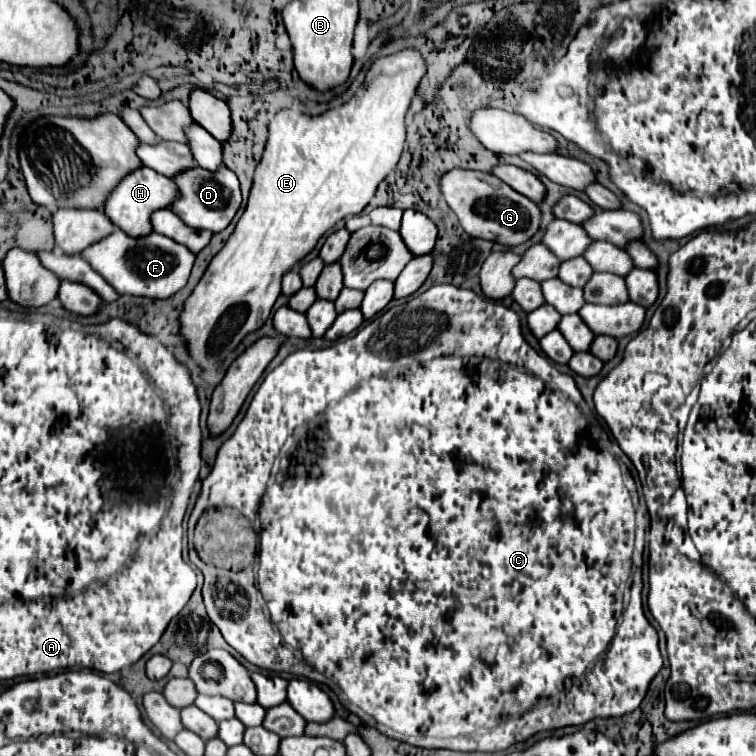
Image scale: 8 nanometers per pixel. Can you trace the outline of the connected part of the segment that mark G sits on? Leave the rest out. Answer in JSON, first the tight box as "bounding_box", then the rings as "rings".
{"bounding_box":[440,168,540,246],"rings":[[[454,168],[440,178],[440,192],[448,202],[450,210],[458,216],[464,232],[474,238],[500,242],[504,246],[516,246],[532,238],[534,232],[538,230],[540,224],[538,206],[488,172]]]}

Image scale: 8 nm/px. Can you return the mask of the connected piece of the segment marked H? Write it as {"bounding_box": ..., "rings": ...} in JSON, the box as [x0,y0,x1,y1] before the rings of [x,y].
{"bounding_box":[104,166,176,238],"rings":[[[140,166],[138,170],[126,174],[116,184],[116,190],[112,190],[112,194],[104,202],[104,212],[112,220],[112,224],[116,224],[126,234],[138,238],[152,232],[150,214],[158,208],[166,208],[168,204],[172,204],[174,198],[176,198],[176,184],[172,182],[172,178],[164,178],[162,174],[156,174],[152,168]]]}

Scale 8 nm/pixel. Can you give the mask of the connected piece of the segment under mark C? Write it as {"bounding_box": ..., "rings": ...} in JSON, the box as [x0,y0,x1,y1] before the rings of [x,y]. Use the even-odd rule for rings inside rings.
{"bounding_box":[187,284,662,752],"rings":[[[436,284],[436,286],[428,288],[426,292],[410,298],[404,304],[396,304],[396,306],[388,308],[384,314],[378,314],[374,320],[368,320],[364,324],[364,328],[360,328],[356,334],[352,334],[348,338],[340,338],[340,340],[336,340],[328,348],[320,348],[320,350],[304,348],[304,350],[292,352],[280,366],[276,366],[274,370],[270,370],[266,374],[266,380],[260,384],[258,392],[254,394],[252,404],[248,408],[246,416],[244,416],[244,420],[238,424],[236,432],[220,446],[220,450],[216,454],[216,460],[214,460],[214,466],[212,466],[212,472],[202,482],[202,492],[200,492],[200,496],[196,500],[196,506],[193,507],[189,517],[187,531],[188,555],[191,563],[204,574],[202,596],[204,596],[204,604],[206,604],[210,620],[220,628],[224,640],[236,652],[240,652],[248,662],[252,662],[254,666],[258,666],[262,670],[272,670],[272,672],[290,672],[290,674],[304,676],[304,678],[314,680],[314,682],[327,684],[337,695],[342,705],[350,712],[358,714],[364,722],[368,722],[368,716],[372,716],[374,722],[376,722],[376,728],[380,732],[384,732],[389,738],[402,740],[402,742],[408,742],[408,744],[414,744],[414,746],[422,746],[422,748],[450,748],[450,750],[460,750],[460,752],[474,752],[474,750],[478,750],[478,752],[502,752],[508,746],[512,746],[514,742],[522,742],[522,740],[526,740],[532,734],[542,732],[542,730],[554,730],[554,728],[562,728],[562,726],[576,726],[576,724],[584,724],[584,722],[588,722],[592,718],[624,716],[624,714],[636,710],[640,706],[646,690],[648,690],[648,684],[652,682],[652,678],[662,668],[662,656],[660,656],[660,650],[658,650],[658,634],[650,626],[650,622],[646,620],[644,610],[642,610],[643,583],[641,568],[636,568],[632,575],[630,604],[622,612],[622,594],[624,594],[624,586],[626,586],[626,582],[630,578],[630,566],[632,566],[630,556],[632,556],[632,548],[634,548],[634,506],[632,506],[630,494],[628,494],[628,490],[624,486],[620,466],[614,460],[612,452],[608,450],[610,448],[608,434],[604,432],[604,428],[600,428],[590,418],[591,413],[592,411],[583,396],[580,396],[578,388],[576,388],[574,378],[570,374],[562,374],[546,356],[538,354],[524,340],[524,336],[520,332],[520,320],[518,320],[518,314],[514,310],[510,310],[510,308],[498,304],[498,302],[484,300],[476,292],[464,290],[464,288],[458,288],[458,286]],[[280,464],[282,464],[282,470],[278,474],[280,476],[280,484],[268,486],[268,482],[277,473],[274,472],[274,466]],[[220,506],[236,508],[238,512],[242,512],[250,520],[252,518],[260,518],[260,534],[257,535],[256,533],[256,546],[258,546],[258,536],[260,536],[260,554],[258,554],[258,562],[260,564],[258,564],[256,584],[254,584],[254,564],[244,568],[242,572],[232,572],[232,570],[224,570],[224,568],[212,568],[199,558],[194,548],[194,526],[196,524],[192,524],[190,520],[198,520],[198,516],[202,512],[206,512],[210,508],[220,508]]]}

